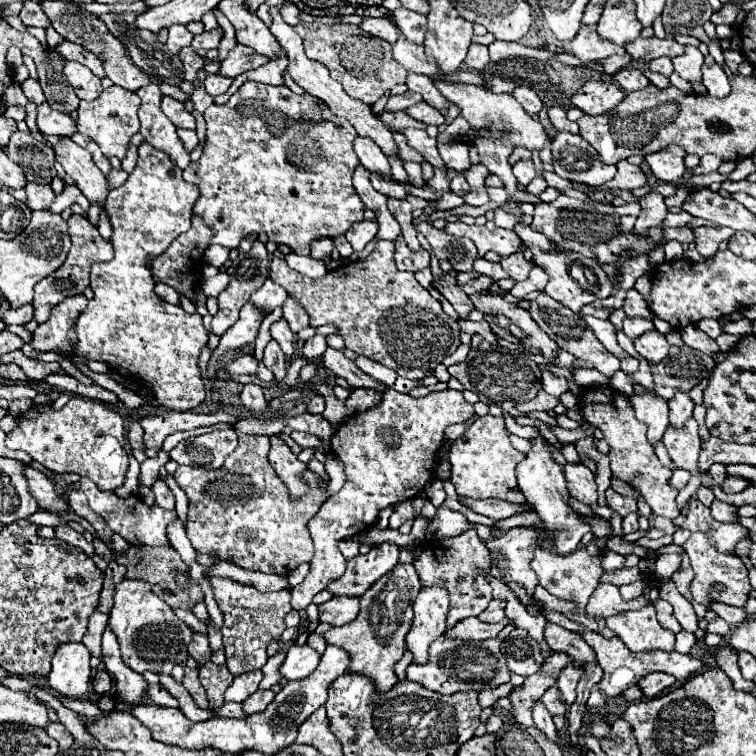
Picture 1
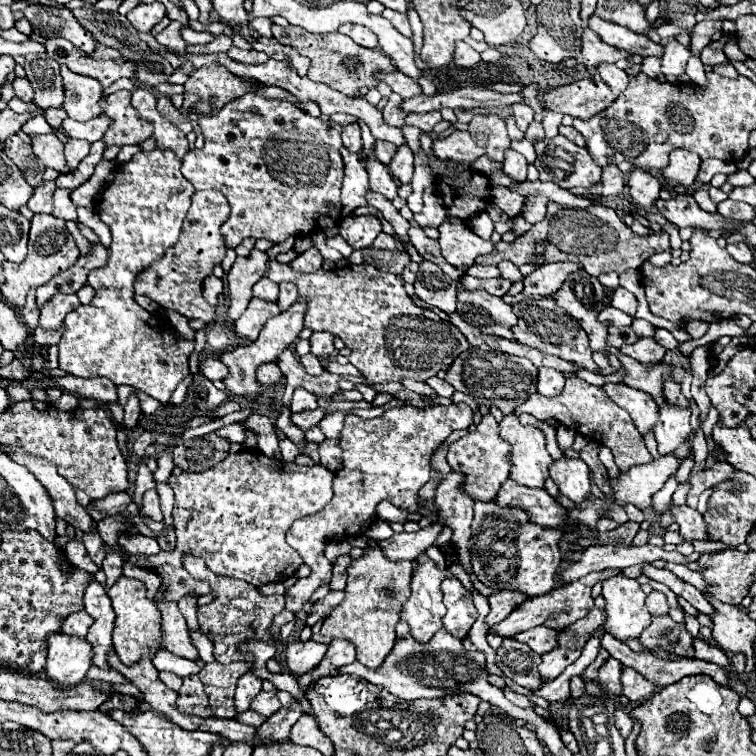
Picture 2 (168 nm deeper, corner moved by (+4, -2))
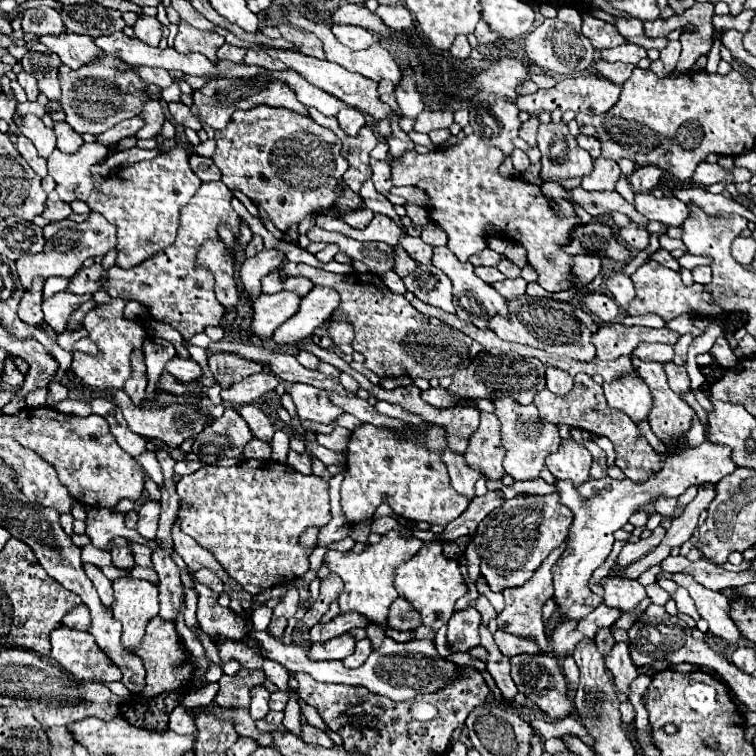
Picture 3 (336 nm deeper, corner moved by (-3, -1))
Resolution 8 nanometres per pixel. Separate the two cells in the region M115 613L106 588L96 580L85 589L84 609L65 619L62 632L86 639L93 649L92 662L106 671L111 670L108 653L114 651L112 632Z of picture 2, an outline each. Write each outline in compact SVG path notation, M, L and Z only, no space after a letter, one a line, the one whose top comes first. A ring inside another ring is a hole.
M94 579L85 589L84 609L94 619L86 637L93 649L92 662L95 666L110 671L112 667L108 653L114 651L112 632L116 617L106 588Z
M85 609L80 612L75 612L65 619L62 632L68 636L75 636L75 638L86 639L88 630L93 625L94 619L87 614Z

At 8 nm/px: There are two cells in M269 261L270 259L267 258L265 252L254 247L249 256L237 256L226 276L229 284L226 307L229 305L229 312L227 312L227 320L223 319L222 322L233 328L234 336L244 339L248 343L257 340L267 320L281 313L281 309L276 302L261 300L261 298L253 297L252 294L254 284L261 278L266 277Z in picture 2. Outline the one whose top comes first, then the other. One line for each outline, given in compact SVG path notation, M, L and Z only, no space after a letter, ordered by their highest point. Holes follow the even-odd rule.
M254 247L249 256L237 256L233 262L226 276L229 284L226 307L229 305L229 312L227 320L222 320L228 327L233 328L235 320L245 312L249 301L253 299L254 284L267 275L269 261L265 252Z
M253 297L245 312L234 322L234 336L244 339L248 343L257 340L267 320L270 320L272 316L278 316L279 313L281 313L281 309L276 302Z

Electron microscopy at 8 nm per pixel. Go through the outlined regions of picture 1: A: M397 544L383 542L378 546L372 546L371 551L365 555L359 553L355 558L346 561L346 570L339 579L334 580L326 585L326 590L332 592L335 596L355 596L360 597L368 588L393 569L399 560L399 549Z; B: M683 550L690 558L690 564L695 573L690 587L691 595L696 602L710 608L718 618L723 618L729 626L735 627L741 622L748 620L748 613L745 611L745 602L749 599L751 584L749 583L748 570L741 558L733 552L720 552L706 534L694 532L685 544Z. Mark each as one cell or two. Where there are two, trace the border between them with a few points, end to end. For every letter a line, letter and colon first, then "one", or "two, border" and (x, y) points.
A: one
B: two, border (709, 607), (712, 602), (722, 602), (742, 608)

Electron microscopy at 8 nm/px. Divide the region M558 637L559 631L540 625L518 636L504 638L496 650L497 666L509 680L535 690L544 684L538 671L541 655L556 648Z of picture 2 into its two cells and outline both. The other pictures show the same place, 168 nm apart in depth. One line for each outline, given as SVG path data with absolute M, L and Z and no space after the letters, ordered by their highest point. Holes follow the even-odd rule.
M540 625L530 628L526 632L521 632L521 634L514 637L516 640L527 644L531 651L542 655L556 648L559 631L556 631L554 628L548 628L547 625Z
M515 637L504 638L496 652L497 666L509 680L531 691L544 684L538 671L541 655L531 651L527 644Z

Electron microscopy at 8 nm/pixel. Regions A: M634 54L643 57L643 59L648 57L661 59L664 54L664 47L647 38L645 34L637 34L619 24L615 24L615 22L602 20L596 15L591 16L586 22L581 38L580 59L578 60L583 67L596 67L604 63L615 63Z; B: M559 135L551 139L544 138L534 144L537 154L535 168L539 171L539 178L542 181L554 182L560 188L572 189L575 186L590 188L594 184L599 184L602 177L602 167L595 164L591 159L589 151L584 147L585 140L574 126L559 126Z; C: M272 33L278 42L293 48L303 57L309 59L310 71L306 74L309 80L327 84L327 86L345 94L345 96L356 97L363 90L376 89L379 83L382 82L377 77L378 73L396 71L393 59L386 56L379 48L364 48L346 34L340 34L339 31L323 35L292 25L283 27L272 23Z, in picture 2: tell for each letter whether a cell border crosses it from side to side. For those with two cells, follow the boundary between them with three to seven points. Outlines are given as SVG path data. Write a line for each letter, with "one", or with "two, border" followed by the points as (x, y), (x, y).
A: two, border (585, 26), (590, 28), (604, 42), (622, 49), (630, 55)
B: two, border (559, 135), (562, 134), (583, 147)
C: one

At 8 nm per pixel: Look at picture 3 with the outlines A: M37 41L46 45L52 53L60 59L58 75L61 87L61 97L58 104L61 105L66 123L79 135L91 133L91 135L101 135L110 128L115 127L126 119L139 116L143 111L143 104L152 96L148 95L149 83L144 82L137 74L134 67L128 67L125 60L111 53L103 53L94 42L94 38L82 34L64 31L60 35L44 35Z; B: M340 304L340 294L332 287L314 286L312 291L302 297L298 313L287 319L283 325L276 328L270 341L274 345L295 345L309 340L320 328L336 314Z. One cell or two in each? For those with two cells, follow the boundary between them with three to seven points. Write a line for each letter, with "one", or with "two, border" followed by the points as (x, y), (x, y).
A: two, border (104, 53), (78, 68), (71, 68), (61, 64)
B: one

